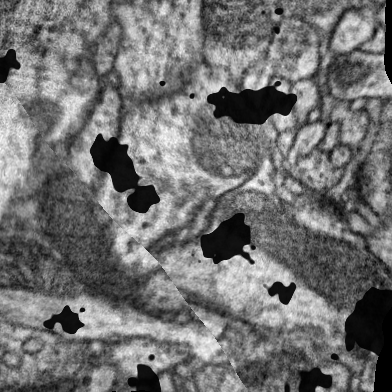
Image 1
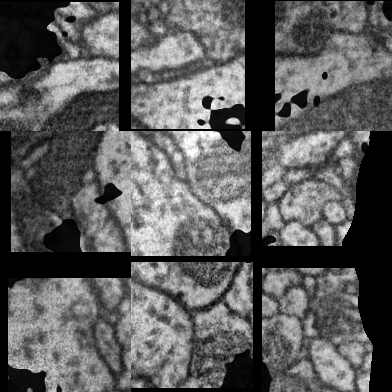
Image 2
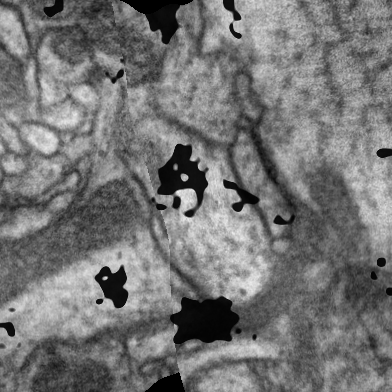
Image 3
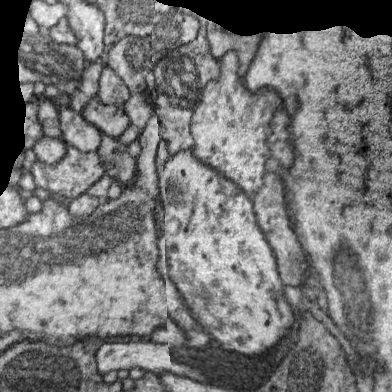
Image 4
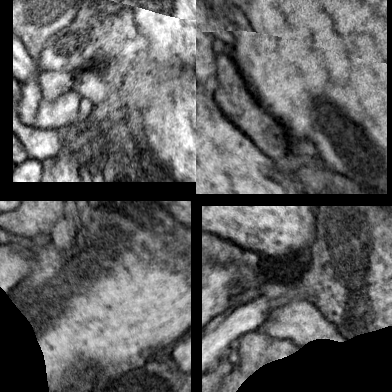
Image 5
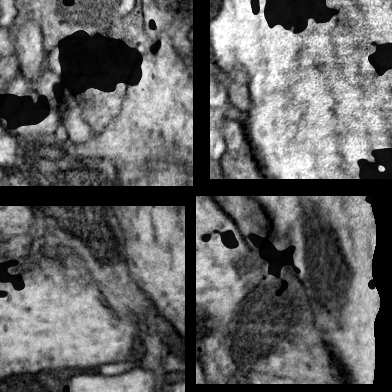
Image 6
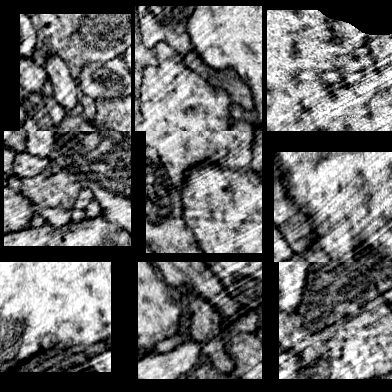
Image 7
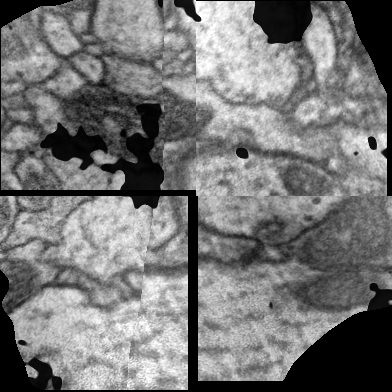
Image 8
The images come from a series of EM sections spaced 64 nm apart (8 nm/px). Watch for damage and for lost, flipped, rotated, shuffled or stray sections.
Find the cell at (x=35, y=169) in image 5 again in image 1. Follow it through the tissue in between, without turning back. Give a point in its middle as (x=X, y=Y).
(x=340, y=156)

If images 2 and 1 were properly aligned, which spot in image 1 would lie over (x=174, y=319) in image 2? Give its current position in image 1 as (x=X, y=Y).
(x=188, y=60)

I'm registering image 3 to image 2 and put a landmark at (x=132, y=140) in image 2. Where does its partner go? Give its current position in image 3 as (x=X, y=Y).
(x=211, y=282)

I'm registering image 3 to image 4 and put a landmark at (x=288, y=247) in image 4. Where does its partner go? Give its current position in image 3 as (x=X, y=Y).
(x=275, y=201)

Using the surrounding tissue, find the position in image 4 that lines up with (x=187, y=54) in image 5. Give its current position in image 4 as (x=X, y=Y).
(x=218, y=168)

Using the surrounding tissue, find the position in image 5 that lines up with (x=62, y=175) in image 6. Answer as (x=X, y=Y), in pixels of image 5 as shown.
(x=95, y=142)

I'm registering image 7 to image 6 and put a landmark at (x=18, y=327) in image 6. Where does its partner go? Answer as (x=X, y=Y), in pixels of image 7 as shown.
(x=42, y=289)

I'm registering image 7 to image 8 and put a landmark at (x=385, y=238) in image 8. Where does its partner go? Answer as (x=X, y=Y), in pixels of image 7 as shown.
(x=355, y=314)

